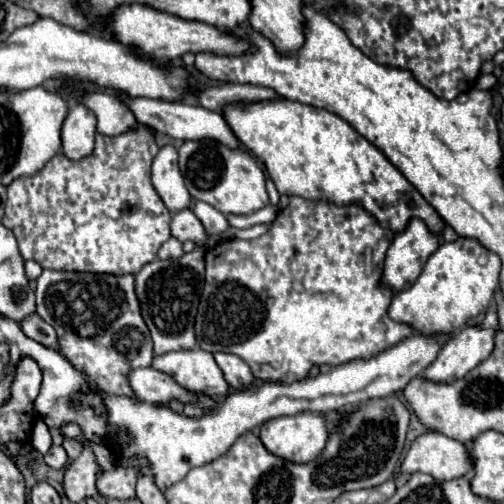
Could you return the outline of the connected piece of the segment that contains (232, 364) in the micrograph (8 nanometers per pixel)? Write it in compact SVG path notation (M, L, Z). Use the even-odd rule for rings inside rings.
M216 352L214 360L216 360L218 368L222 370L222 374L224 374L224 378L232 390L244 390L252 384L254 376L252 376L248 364L244 360L240 360L236 354Z

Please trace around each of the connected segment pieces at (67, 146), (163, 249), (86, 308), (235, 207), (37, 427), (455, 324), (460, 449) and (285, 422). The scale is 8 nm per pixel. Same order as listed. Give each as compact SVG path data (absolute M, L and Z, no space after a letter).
M82 102L74 104L62 126L62 150L70 160L80 160L94 150L96 116Z
M176 238L166 240L166 242L160 246L160 250L158 250L158 258L160 258L160 260L180 258L182 254L184 254L184 250L182 250L182 242L180 242L180 240L176 240Z
M44 270L36 286L36 312L56 328L62 354L104 394L132 396L128 372L150 366L152 338L140 314L134 274L86 274Z
M190 140L178 148L180 172L186 188L194 200L212 204L222 214L252 214L268 204L264 186L264 170L260 164L242 148L228 148L216 140Z
M36 418L34 424L32 424L32 444L34 444L34 448L40 454L46 454L50 450L50 446L52 446L50 430L48 430L48 426L40 418Z
M460 236L454 242L442 242L428 258L418 280L410 288L394 294L388 314L392 320L408 322L422 334L452 334L464 328L468 320L476 320L486 312L498 288L498 274L500 258L478 240Z
M436 430L418 436L404 462L402 472L424 472L438 480L452 480L468 474L474 468L468 446L460 440L452 440Z
M300 412L296 416L282 416L282 418L274 418L262 424L260 430L260 440L262 444L276 456L284 458L284 460L292 460L292 462L310 462L314 460L326 440L328 440L328 422L322 414L312 414L312 412Z

